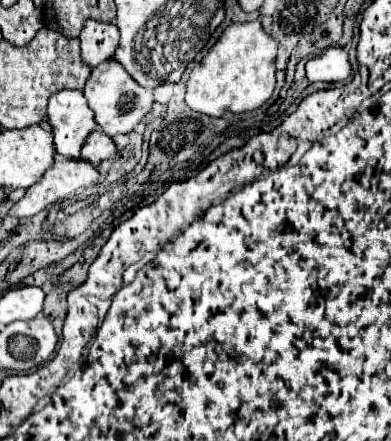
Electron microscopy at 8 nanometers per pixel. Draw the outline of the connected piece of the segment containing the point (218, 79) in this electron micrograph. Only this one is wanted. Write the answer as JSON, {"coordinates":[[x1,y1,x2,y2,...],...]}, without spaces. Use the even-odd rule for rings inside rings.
{"coordinates":[[258,20,230,24,210,52,196,64,188,78,186,104,206,116,224,116,224,112,250,112,260,108,274,92,274,60,278,42,262,30]]}

